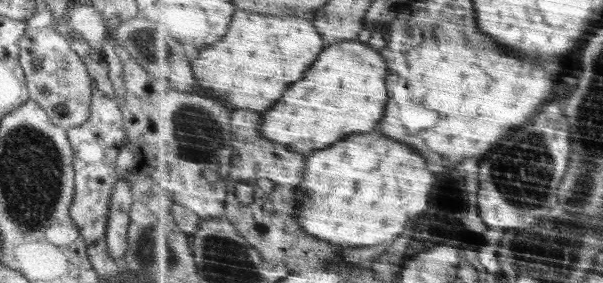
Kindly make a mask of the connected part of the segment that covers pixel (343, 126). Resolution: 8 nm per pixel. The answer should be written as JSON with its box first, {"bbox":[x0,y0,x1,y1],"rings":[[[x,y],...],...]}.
{"bbox":[263,39,390,158],"rings":[[[357,39],[329,45],[318,57],[318,64],[310,68],[306,80],[294,84],[294,88],[278,100],[280,108],[272,108],[263,116],[264,137],[309,158],[350,134],[372,132],[386,116],[390,100],[386,88],[386,76],[390,76],[388,70],[388,61],[373,43],[365,44]]]}

